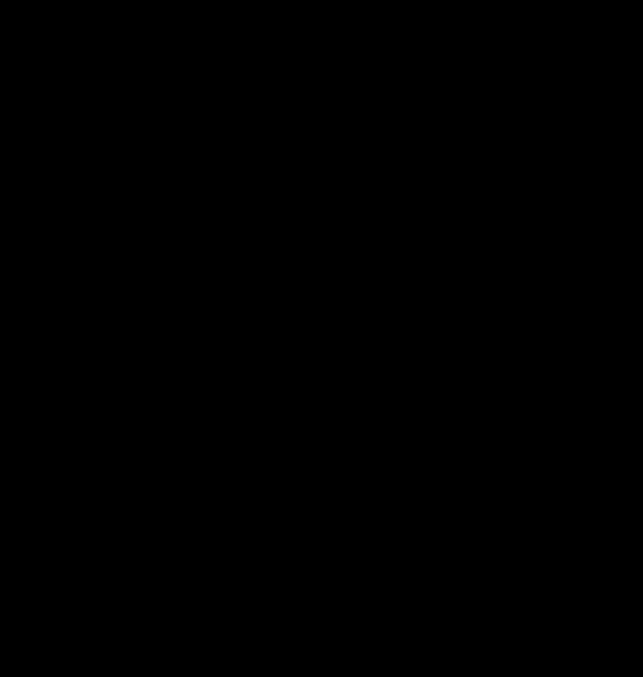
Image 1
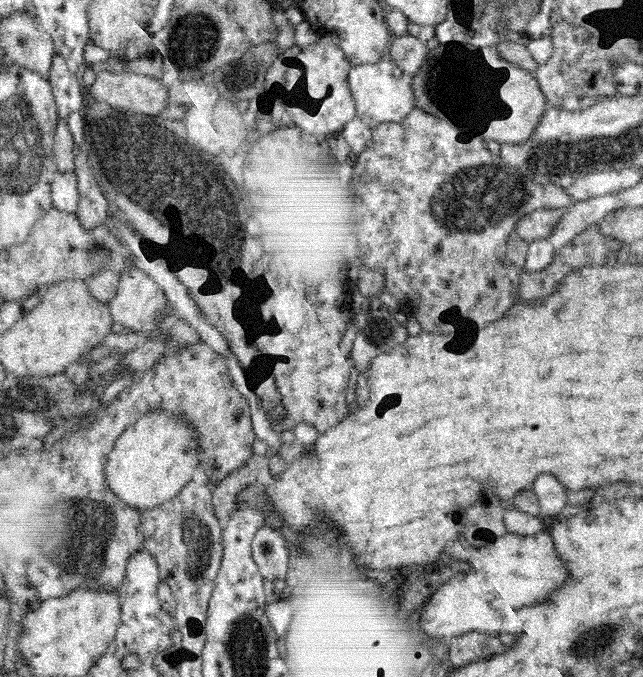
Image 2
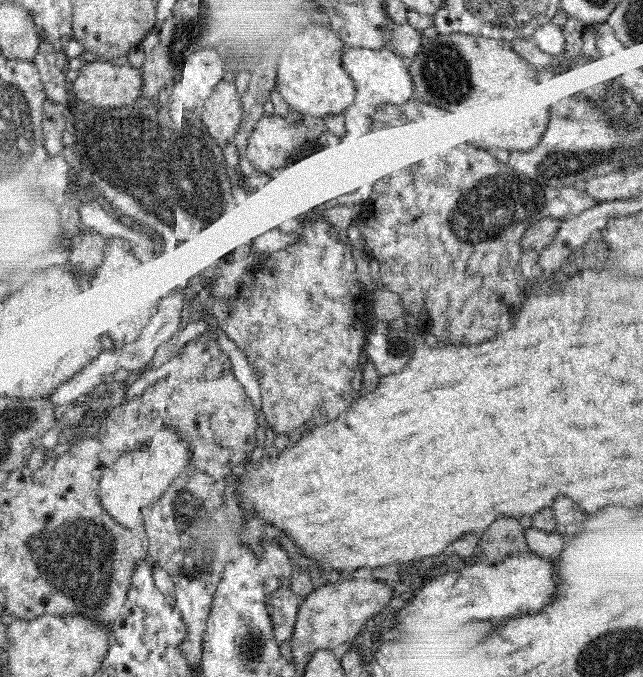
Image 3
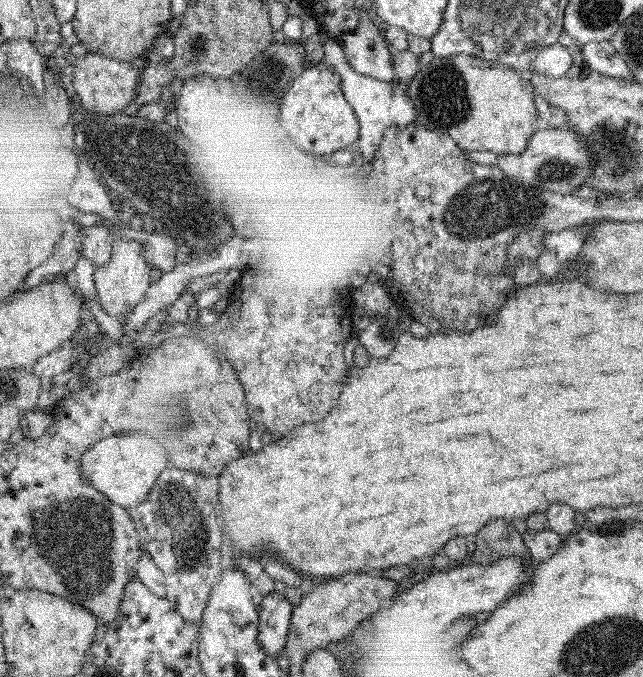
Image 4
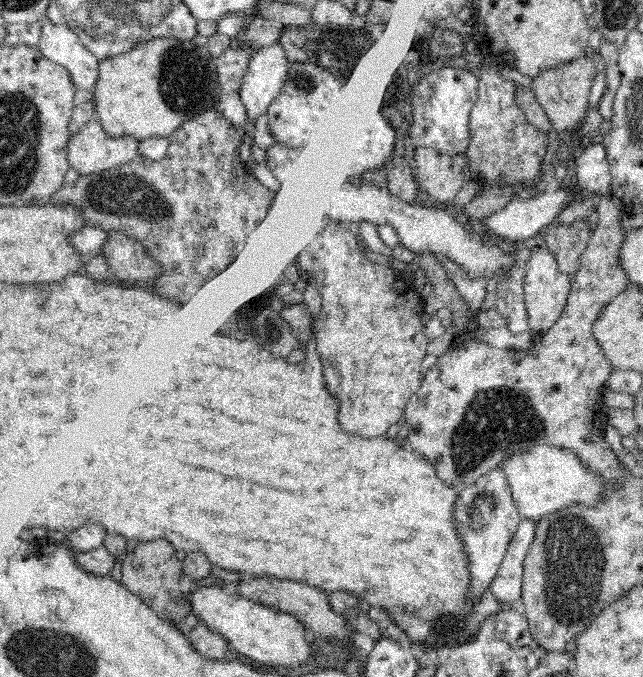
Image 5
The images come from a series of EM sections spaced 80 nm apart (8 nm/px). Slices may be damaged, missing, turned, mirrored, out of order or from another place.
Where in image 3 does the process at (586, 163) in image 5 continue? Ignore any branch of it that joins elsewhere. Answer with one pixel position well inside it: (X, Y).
(53, 175)

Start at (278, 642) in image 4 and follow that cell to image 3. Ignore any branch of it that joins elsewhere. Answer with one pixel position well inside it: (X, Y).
(282, 604)

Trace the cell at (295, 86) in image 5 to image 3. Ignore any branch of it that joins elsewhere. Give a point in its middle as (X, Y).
(311, 79)

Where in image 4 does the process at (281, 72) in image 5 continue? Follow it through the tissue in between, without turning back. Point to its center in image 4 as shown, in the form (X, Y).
(380, 106)

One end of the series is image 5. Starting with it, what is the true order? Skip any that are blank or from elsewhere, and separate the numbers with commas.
5, 4, 3, 2

